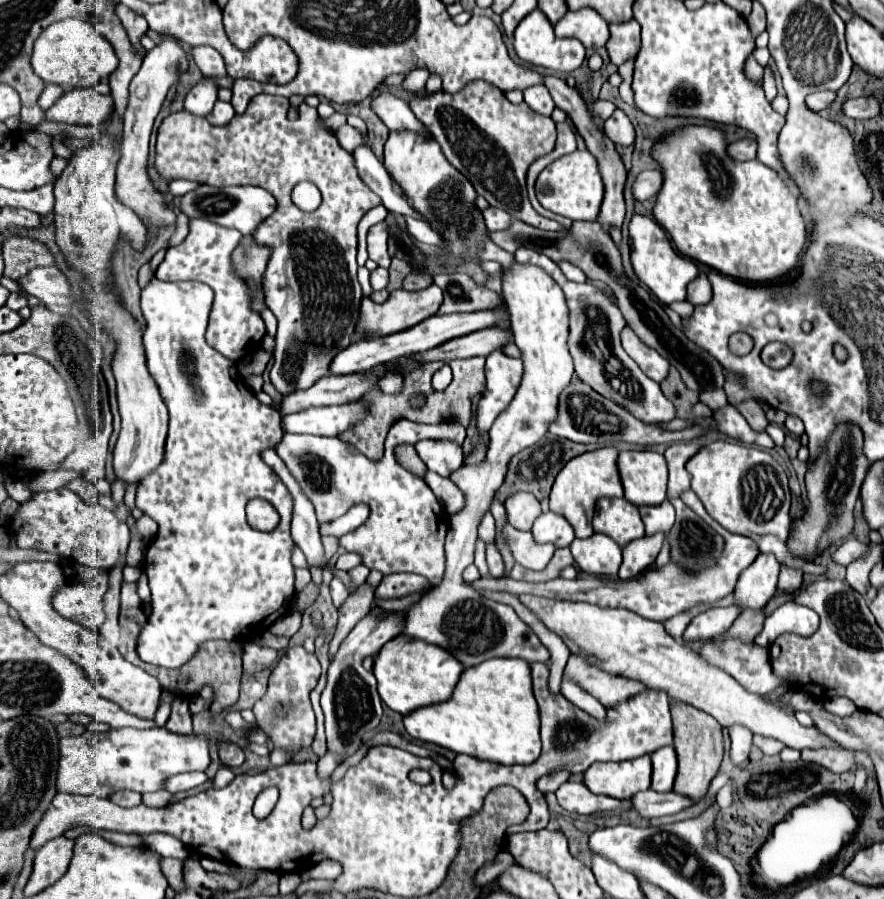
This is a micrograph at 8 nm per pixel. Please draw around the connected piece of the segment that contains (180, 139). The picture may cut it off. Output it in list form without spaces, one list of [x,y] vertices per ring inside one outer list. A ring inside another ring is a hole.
[[[262,93],[252,99],[246,113],[234,115],[234,119],[222,127],[210,125],[204,117],[192,115],[182,109],[162,121],[156,143],[156,167],[168,181],[190,179],[212,187],[258,185],[276,197],[278,209],[258,225],[252,237],[256,239],[256,243],[268,245],[272,249],[268,269],[264,273],[266,305],[278,319],[270,381],[282,395],[312,387],[318,379],[328,375],[332,359],[352,343],[354,327],[360,315],[360,301],[364,297],[356,279],[356,225],[366,211],[380,205],[380,197],[372,193],[358,177],[352,155],[338,145],[332,131],[320,125],[318,111],[302,103],[298,107],[298,117],[288,119],[288,109],[290,101],[286,97]],[[300,181],[312,181],[322,193],[322,203],[312,213],[298,209],[290,199],[292,187]]]

